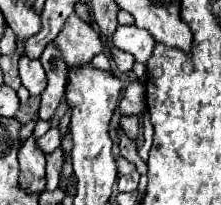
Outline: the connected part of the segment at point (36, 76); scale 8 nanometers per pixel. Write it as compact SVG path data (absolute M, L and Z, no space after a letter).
M21 56L19 58L19 76L31 96L37 96L45 90L45 70L39 60L31 60L27 56Z

